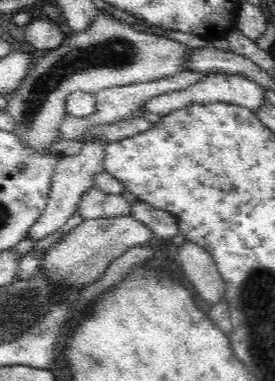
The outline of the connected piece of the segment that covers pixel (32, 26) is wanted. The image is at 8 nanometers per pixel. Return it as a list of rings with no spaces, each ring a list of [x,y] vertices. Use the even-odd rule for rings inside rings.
[[[31,18],[31,22],[26,25],[25,34],[27,34],[27,42],[35,46],[35,52],[38,51],[38,54],[61,47],[68,37],[47,18]]]

